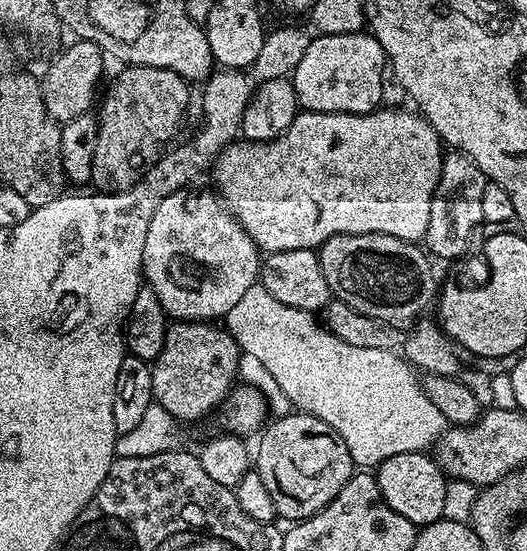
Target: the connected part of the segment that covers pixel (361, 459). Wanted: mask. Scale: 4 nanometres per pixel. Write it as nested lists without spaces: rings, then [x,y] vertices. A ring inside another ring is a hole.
[[[257,282],[224,317],[224,326],[241,351],[252,356],[273,378],[299,411],[322,418],[346,442],[353,463],[376,468],[394,454],[425,451],[442,436],[447,420],[424,391],[417,371],[401,355],[387,348],[363,349],[343,342],[311,312],[286,306]]]

